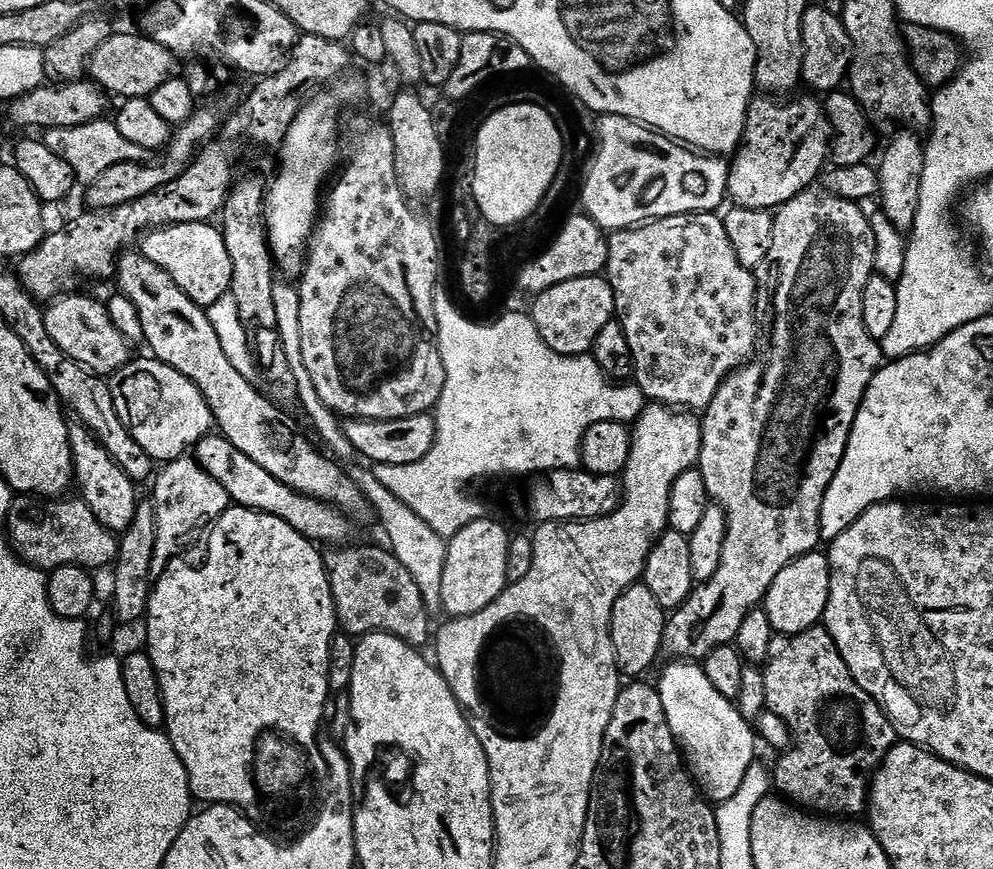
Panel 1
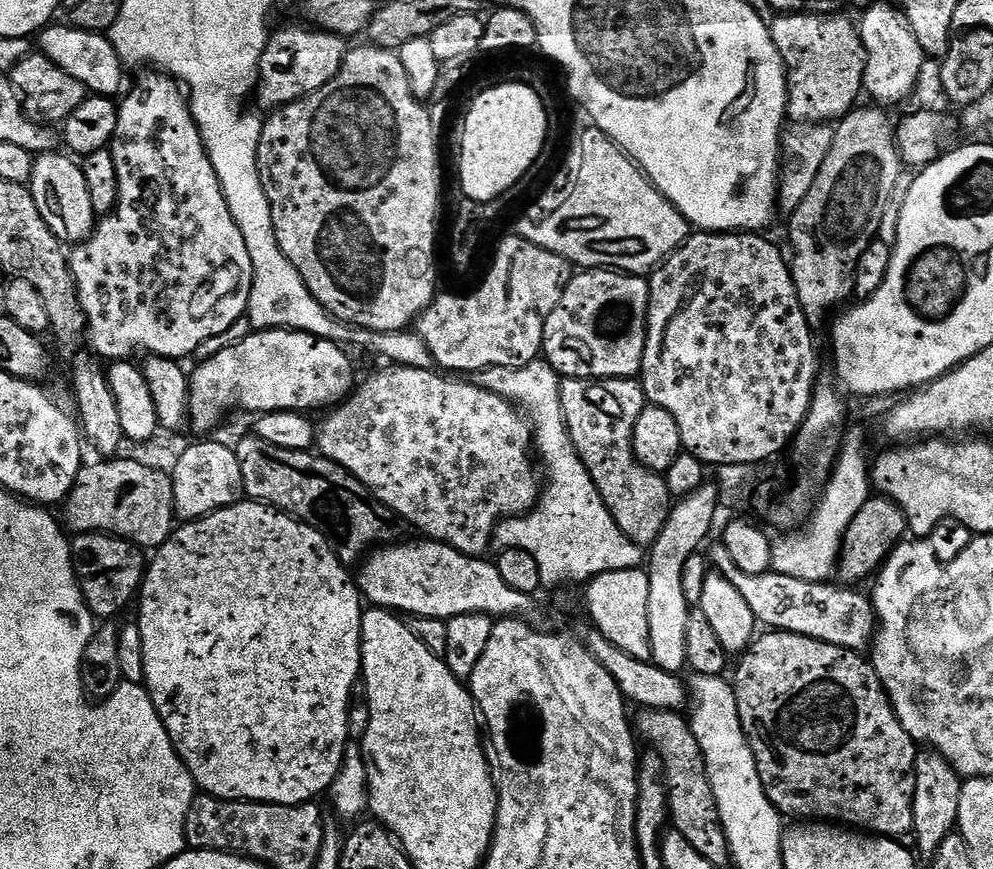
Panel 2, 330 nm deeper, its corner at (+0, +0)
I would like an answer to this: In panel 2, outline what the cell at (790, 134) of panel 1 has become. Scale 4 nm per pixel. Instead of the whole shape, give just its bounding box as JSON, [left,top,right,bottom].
[771,12,868,124]

